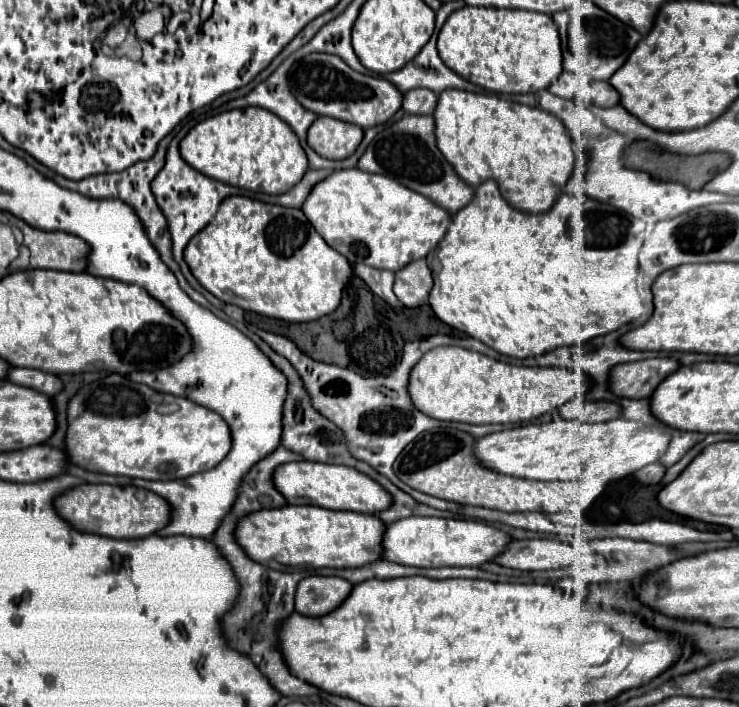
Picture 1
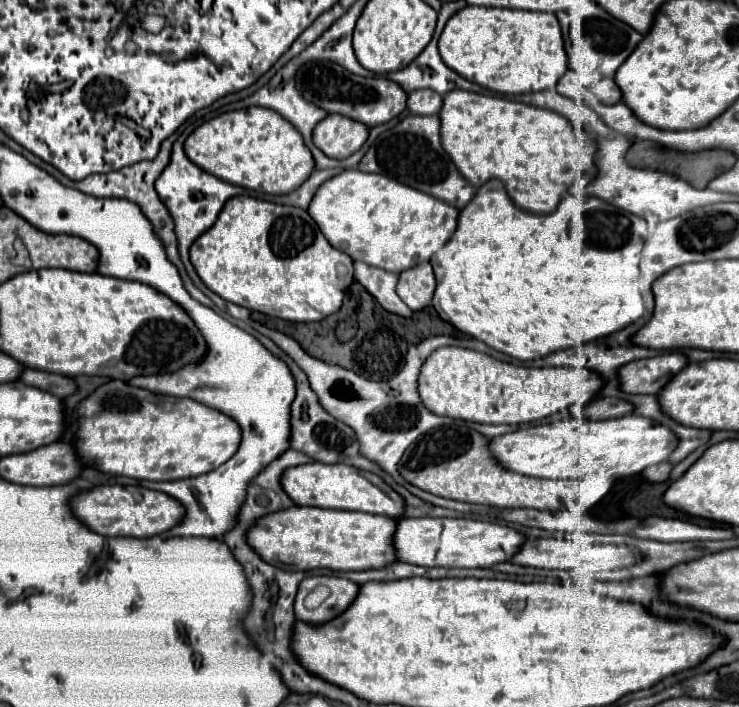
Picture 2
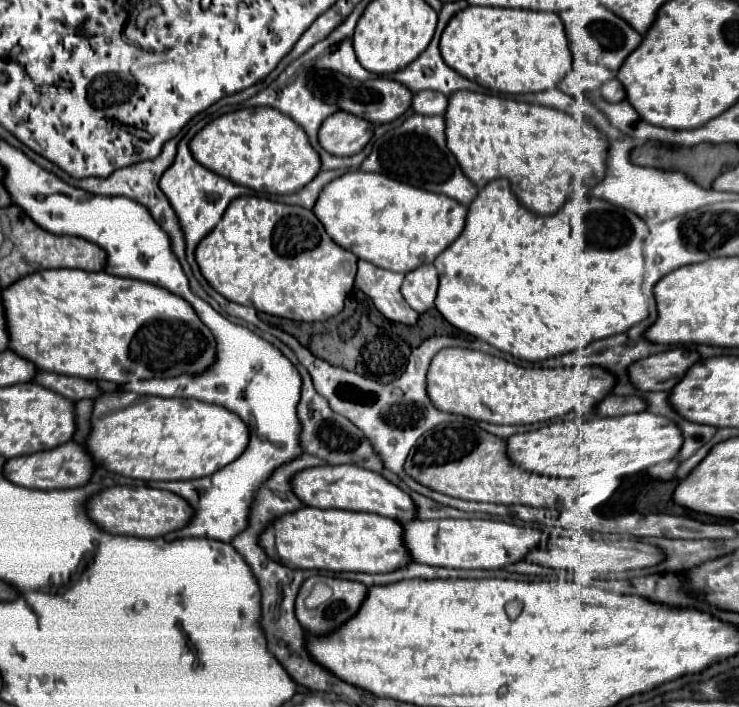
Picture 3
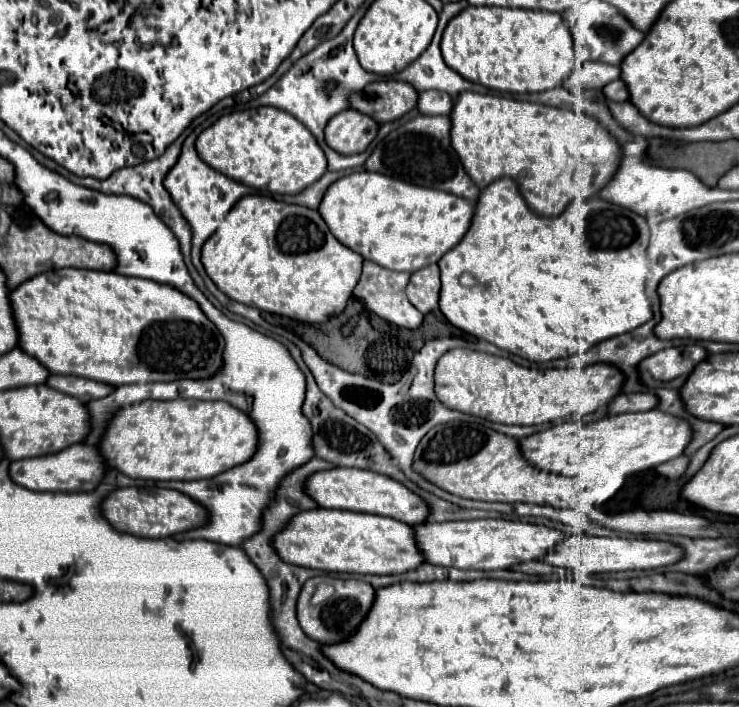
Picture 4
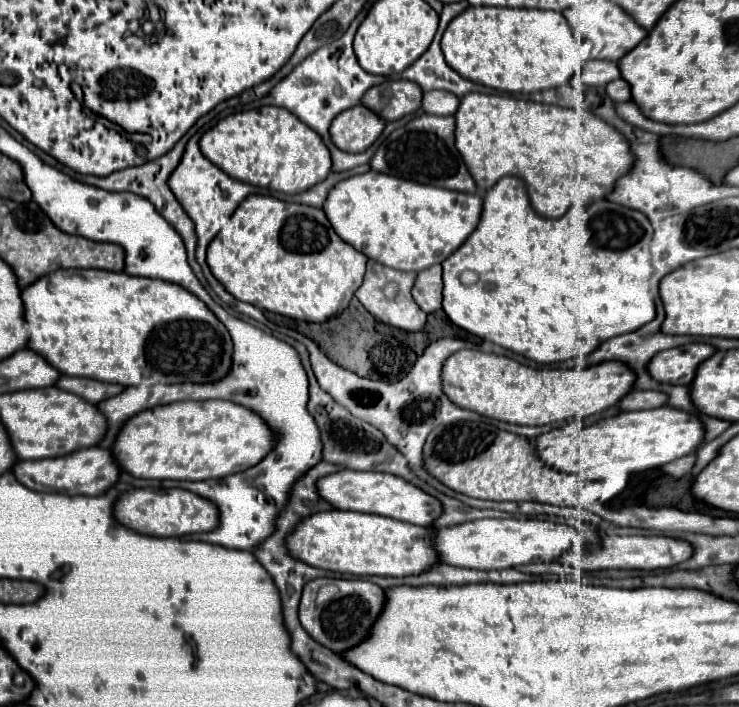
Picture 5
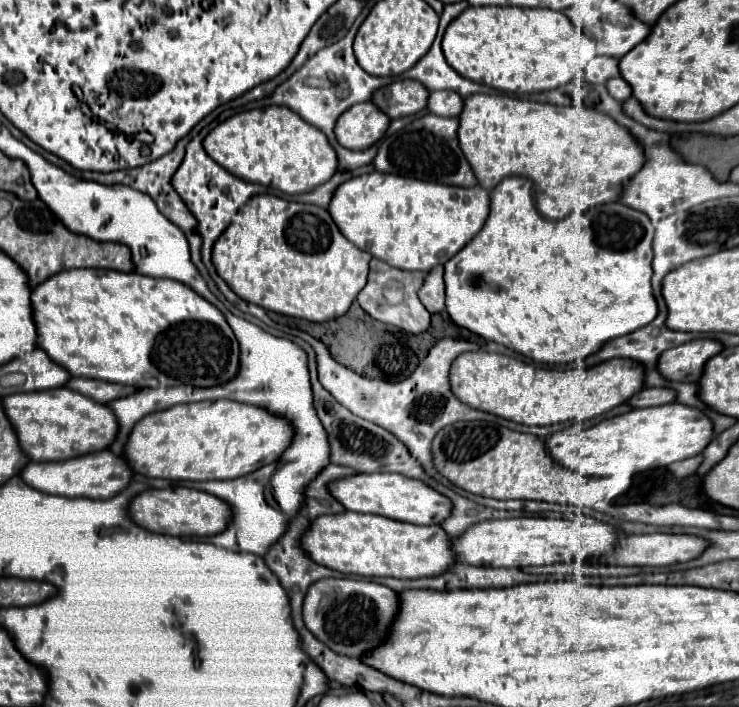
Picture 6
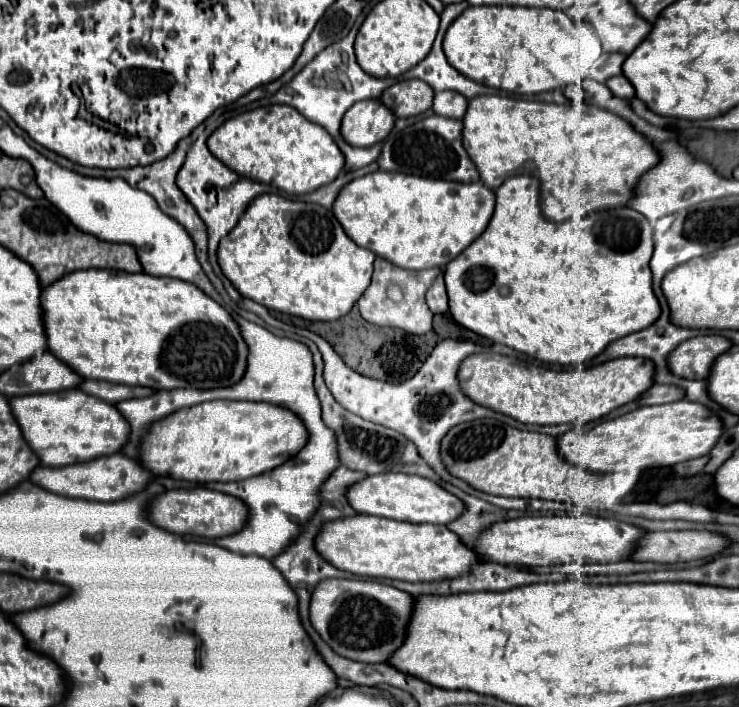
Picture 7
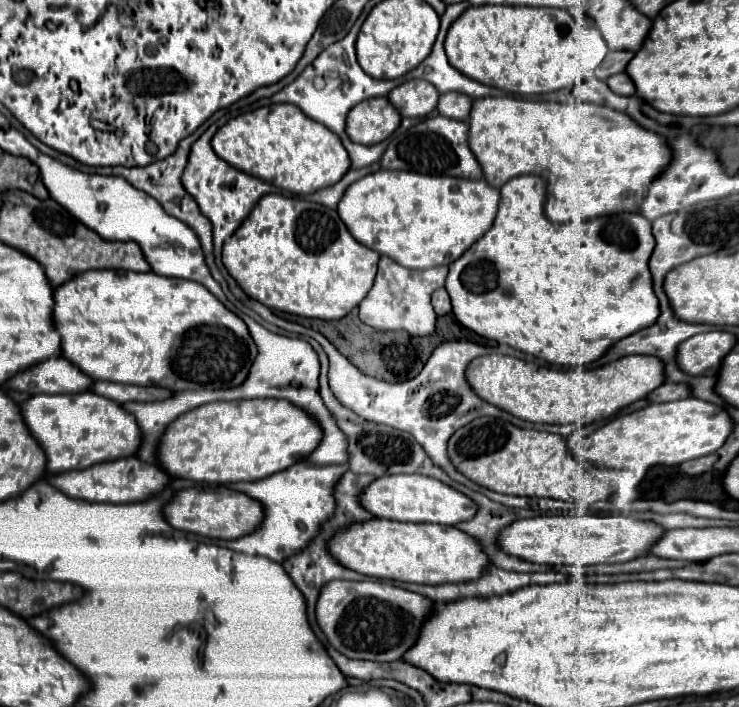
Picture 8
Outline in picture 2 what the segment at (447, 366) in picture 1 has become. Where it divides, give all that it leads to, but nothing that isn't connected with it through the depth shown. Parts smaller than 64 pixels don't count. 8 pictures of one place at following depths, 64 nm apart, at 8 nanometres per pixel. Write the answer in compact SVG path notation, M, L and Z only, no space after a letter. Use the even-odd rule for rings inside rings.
M458 346L432 352L418 380L420 400L432 414L480 424L528 424L566 410L574 402L588 404L600 386L598 374L588 368L524 368Z

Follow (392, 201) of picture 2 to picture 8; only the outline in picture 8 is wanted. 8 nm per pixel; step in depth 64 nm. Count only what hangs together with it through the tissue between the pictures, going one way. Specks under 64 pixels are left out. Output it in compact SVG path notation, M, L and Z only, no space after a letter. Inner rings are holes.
M378 170L374 174L368 174L360 180L356 180L354 184L350 184L344 192L344 196L340 198L338 202L338 216L340 220L344 220L346 228L350 230L350 234L360 242L364 244L366 248L372 248L376 250L380 256L390 256L394 262L398 262L400 266L406 266L410 270L426 270L426 268L432 268L432 266L449 266L460 258L478 238L482 238L486 234L486 230L492 226L494 218L496 218L496 212L498 212L498 200L500 200L500 194L496 188L492 188L486 180L464 180L464 178L444 178L444 176L428 176L428 174L416 174L416 172L404 172L404 170Z

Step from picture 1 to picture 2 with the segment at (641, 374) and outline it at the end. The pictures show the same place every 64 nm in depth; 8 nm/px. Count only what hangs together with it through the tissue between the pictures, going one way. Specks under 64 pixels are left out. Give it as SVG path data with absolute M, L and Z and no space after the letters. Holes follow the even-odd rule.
M662 354L656 358L628 362L618 368L620 390L626 394L658 394L686 364L688 360L682 354Z

